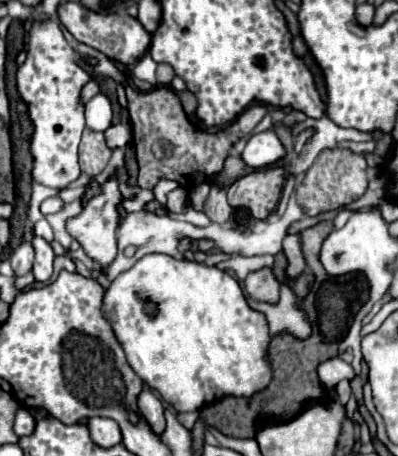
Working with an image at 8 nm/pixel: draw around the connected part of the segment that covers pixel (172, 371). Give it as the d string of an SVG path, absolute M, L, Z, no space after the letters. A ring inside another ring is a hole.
M170 255L142 257L132 269L120 273L110 283L104 293L102 311L122 343L128 365L178 413L198 411L226 395L252 397L254 393L266 389L272 379L266 317L248 305L240 283L218 267L174 259Z

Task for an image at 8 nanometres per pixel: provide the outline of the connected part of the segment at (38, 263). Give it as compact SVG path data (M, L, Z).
M34 237L32 247L36 251L36 259L34 259L34 277L36 281L48 281L52 275L52 261L54 261L54 251L50 247L50 243L46 243L42 237Z

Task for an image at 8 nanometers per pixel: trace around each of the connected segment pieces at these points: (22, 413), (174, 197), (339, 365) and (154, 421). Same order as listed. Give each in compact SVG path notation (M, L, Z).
M22 407L18 413L16 413L16 423L14 423L14 431L18 437L24 437L24 435L30 435L36 427L36 419Z
M178 187L168 194L167 203L165 206L169 212L180 213L186 199L187 191L182 187Z
M328 359L318 367L318 377L326 389L334 389L342 379L352 379L354 369L342 359Z
M146 389L138 397L138 407L140 407L140 413L144 415L144 419L148 421L150 429L156 435L162 435L166 429L166 421L164 421L164 407L162 407L160 399L150 389Z

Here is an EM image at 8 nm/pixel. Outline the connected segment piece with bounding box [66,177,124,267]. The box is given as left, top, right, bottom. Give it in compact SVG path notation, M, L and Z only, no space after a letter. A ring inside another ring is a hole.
M112 177L110 181L104 183L102 193L94 195L84 205L80 215L70 217L66 221L66 231L72 235L72 239L76 239L82 245L82 249L86 251L86 255L90 255L102 267L110 265L114 261L114 257L116 257L116 227L118 227L118 221L120 221L118 207L122 205L122 201L124 201L124 195L118 189L116 177Z

